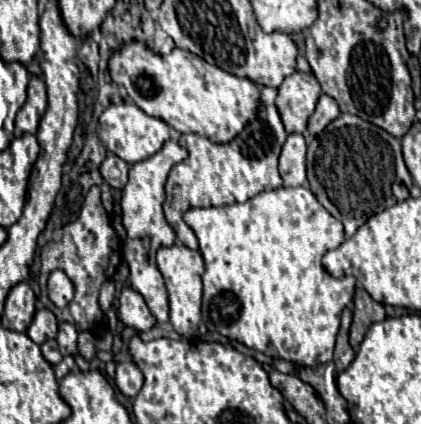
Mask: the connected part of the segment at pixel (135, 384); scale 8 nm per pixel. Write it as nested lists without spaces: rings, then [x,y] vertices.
[[[120,362],[116,366],[116,376],[114,376],[114,384],[118,386],[118,390],[124,394],[124,396],[130,396],[134,398],[142,384],[144,384],[144,376],[142,372],[138,370],[138,366],[134,362]]]

